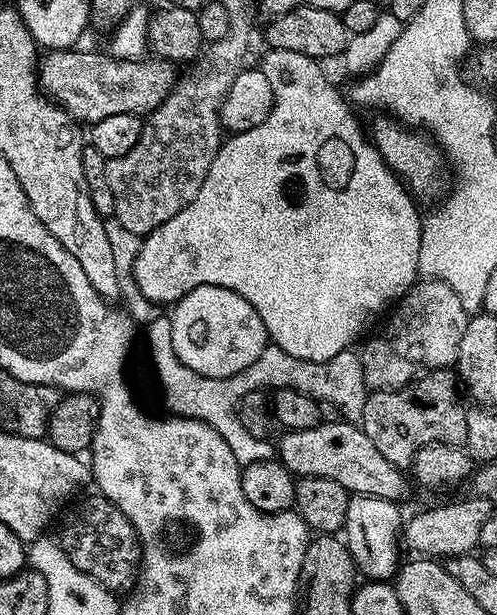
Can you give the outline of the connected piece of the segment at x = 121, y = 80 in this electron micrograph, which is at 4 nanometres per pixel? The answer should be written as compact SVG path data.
M46 50L39 59L37 81L44 94L82 125L98 123L115 113L147 117L173 92L179 79L178 68L166 59L117 59L108 53L81 50Z

